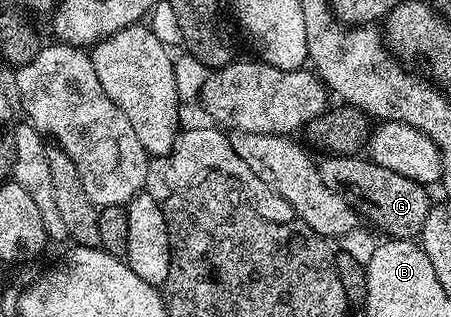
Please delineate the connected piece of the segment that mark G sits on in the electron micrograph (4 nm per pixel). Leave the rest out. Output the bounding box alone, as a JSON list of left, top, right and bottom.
[319,155,434,239]

